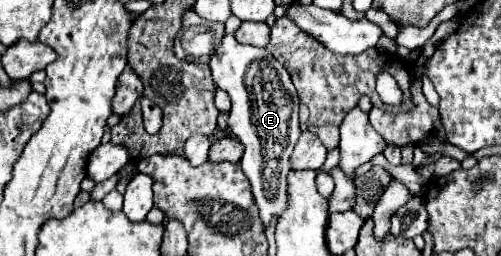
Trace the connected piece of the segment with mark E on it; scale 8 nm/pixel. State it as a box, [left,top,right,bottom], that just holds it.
[210,35,300,227]

